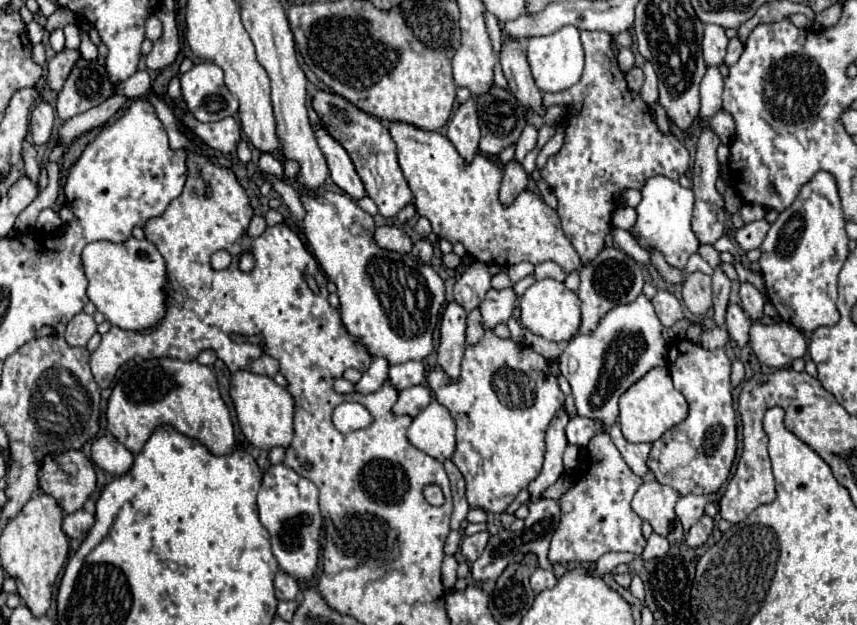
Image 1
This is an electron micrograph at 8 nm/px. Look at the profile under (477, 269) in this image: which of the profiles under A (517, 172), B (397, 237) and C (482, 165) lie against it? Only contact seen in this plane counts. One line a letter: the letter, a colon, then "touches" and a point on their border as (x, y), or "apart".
A: apart
B: apart
C: touches (480, 261)

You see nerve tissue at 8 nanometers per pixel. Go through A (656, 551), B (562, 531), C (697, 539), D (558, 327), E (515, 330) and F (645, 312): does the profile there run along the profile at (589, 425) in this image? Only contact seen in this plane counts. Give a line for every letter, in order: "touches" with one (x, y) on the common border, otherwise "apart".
A: apart
B: touches (593, 437)
C: apart
D: apart
E: apart
F: touches (593, 419)

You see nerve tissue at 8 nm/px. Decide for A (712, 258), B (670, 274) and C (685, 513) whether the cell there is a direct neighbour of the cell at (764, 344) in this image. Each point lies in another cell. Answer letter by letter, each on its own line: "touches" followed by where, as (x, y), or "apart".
A: apart
B: apart
C: apart

